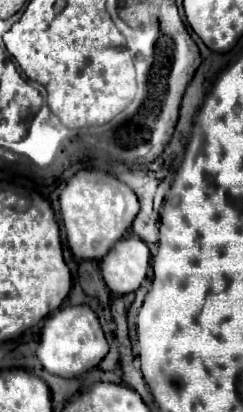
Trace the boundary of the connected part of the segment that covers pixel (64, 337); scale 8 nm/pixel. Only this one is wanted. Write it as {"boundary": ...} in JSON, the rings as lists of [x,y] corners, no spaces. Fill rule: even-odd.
{"boundary":[[[64,305],[44,320],[42,338],[40,338],[36,356],[50,374],[56,374],[62,378],[80,376],[90,368],[98,366],[106,354],[108,354],[108,342],[90,306]]]}

